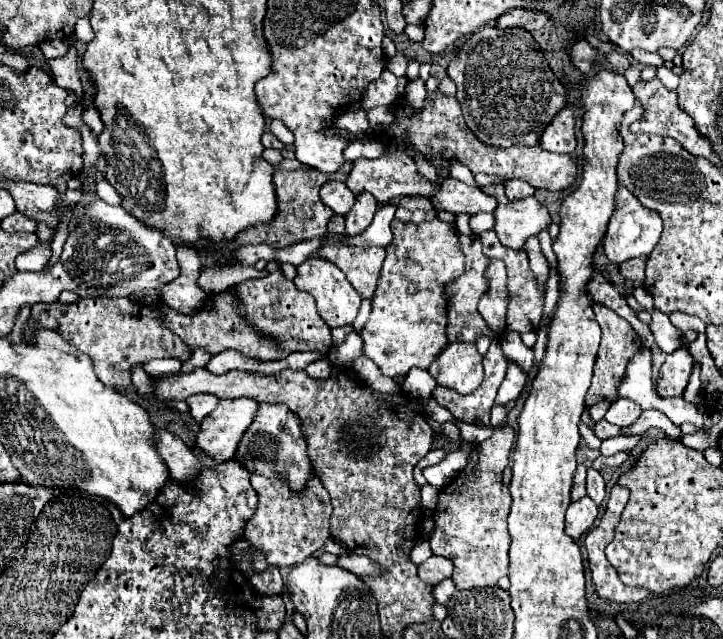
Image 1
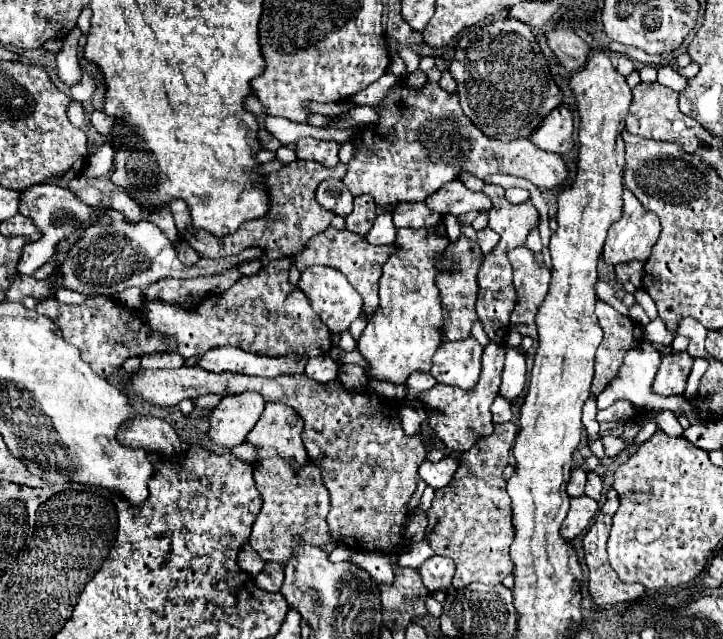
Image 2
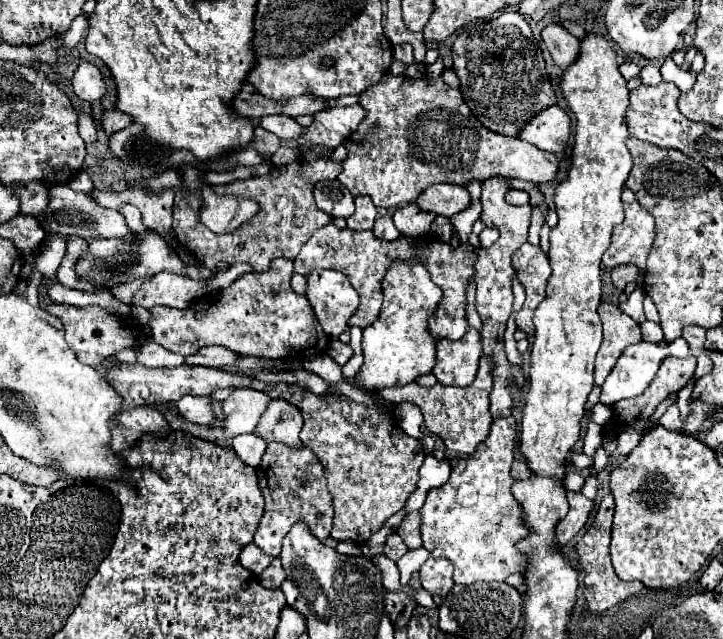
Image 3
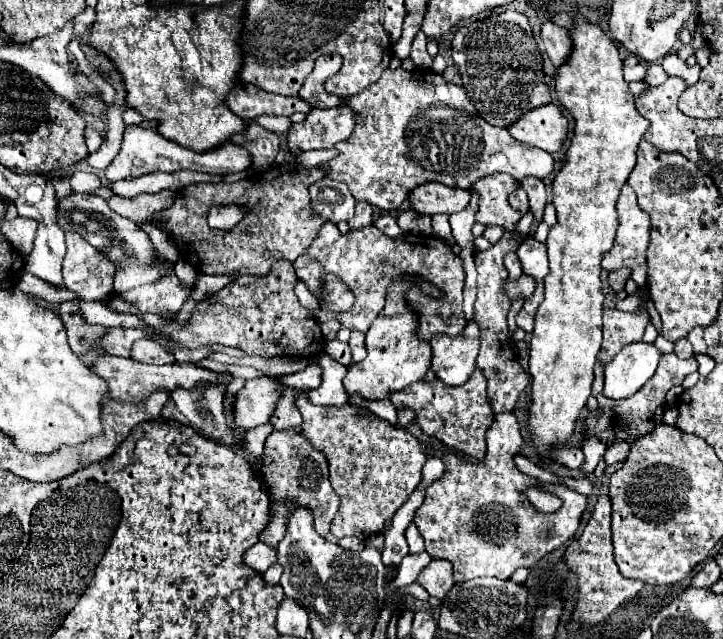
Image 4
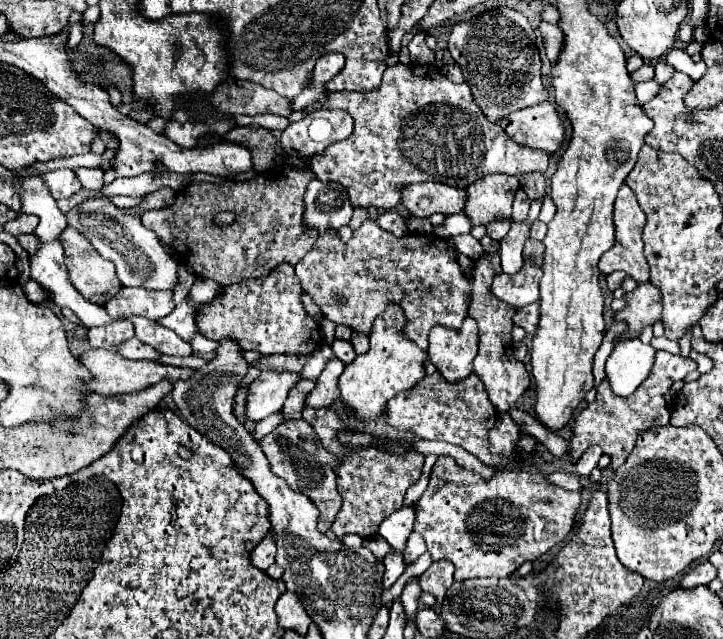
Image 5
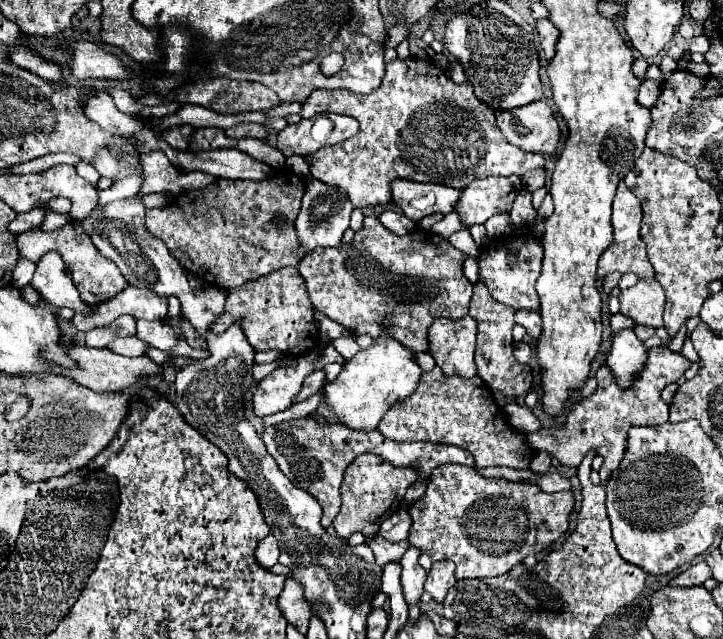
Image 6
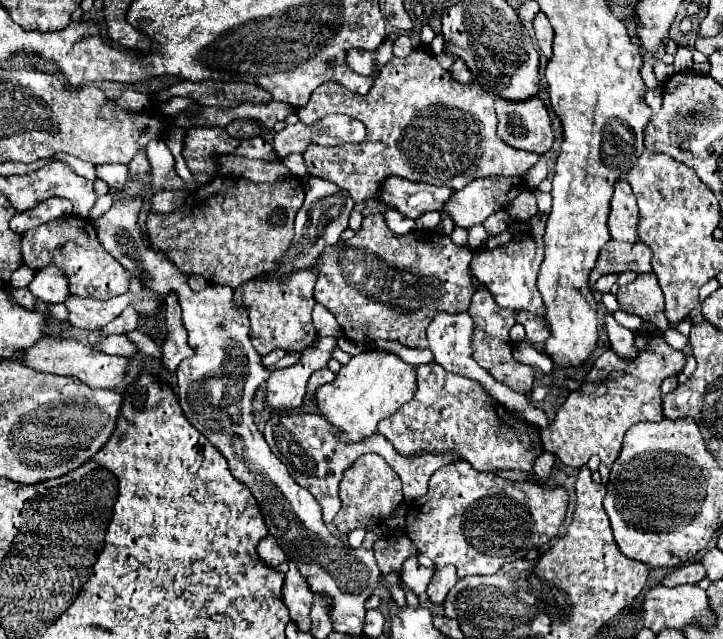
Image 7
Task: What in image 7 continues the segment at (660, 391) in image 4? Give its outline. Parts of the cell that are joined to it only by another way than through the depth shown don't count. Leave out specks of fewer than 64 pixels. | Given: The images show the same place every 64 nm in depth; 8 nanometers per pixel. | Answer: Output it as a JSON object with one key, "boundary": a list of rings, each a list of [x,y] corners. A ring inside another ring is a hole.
{"boundary":[[[648,346],[638,352],[634,360],[620,359],[607,349],[584,376],[578,390],[572,390],[564,406],[558,410],[552,426],[540,432],[544,450],[558,454],[566,466],[582,468],[592,454],[600,456],[602,484],[608,484],[608,474],[616,454],[620,454],[622,438],[632,424],[662,420],[660,384],[670,374],[680,374],[684,368],[684,354],[670,346]]]}

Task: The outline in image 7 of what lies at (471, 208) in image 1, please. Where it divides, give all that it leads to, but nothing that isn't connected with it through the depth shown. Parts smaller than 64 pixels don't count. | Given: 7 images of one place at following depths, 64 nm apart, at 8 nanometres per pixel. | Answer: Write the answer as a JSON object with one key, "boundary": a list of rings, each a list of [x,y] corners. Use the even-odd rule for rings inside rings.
{"boundary":[[[388,176],[378,188],[378,200],[390,208],[396,208],[408,218],[420,218],[424,212],[442,210],[444,200],[452,190],[430,186],[430,184],[416,184],[412,180],[404,180],[400,176]]]}

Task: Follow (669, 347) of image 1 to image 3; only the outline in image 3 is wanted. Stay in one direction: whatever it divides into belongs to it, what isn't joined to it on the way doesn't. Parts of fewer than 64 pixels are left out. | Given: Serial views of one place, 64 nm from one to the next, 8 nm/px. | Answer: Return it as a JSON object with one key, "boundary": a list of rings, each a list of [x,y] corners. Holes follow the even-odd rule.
{"boundary":[[[646,320],[646,322],[642,324],[642,336],[644,336],[646,342],[654,342],[654,344],[658,344],[658,342],[664,338],[660,324],[650,322],[650,320]]]}

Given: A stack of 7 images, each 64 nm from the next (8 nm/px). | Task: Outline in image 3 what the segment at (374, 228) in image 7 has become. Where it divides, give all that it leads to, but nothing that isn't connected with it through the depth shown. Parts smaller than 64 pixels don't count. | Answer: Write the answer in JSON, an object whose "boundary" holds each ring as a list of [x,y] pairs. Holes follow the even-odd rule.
{"boundary":[[[334,224],[322,226],[314,232],[314,236],[308,240],[308,244],[304,244],[304,248],[300,250],[300,254],[294,260],[294,270],[302,276],[308,276],[314,270],[336,270],[342,272],[350,284],[354,286],[354,290],[360,296],[360,306],[358,310],[352,314],[352,318],[348,320],[348,326],[358,326],[358,328],[366,328],[370,326],[378,314],[380,314],[380,306],[382,306],[382,280],[386,276],[386,270],[390,268],[390,264],[394,260],[426,260],[426,270],[430,272],[432,280],[442,288],[444,296],[440,300],[440,304],[436,306],[434,314],[428,320],[428,332],[434,338],[450,338],[450,340],[460,340],[464,336],[464,332],[468,330],[468,322],[466,322],[466,296],[464,290],[468,286],[468,278],[474,274],[474,262],[476,262],[476,248],[468,246],[468,248],[456,248],[456,252],[452,250],[450,244],[444,242],[436,242],[430,238],[408,238],[408,236],[400,236],[398,240],[380,240],[374,236],[372,230],[338,230]]]}

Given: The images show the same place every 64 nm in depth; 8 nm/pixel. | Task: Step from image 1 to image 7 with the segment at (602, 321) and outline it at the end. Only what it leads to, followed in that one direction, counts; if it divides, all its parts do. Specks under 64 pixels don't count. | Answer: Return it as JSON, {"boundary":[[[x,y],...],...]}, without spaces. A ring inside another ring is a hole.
{"boundary":[[[654,272],[638,274],[634,282],[620,286],[616,298],[620,310],[634,312],[652,322],[656,328],[668,328],[668,320],[664,316],[664,294]]]}

